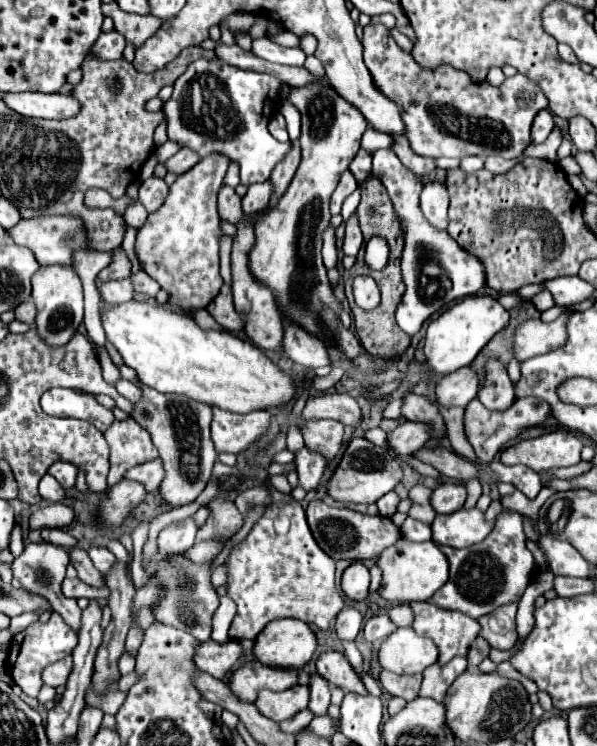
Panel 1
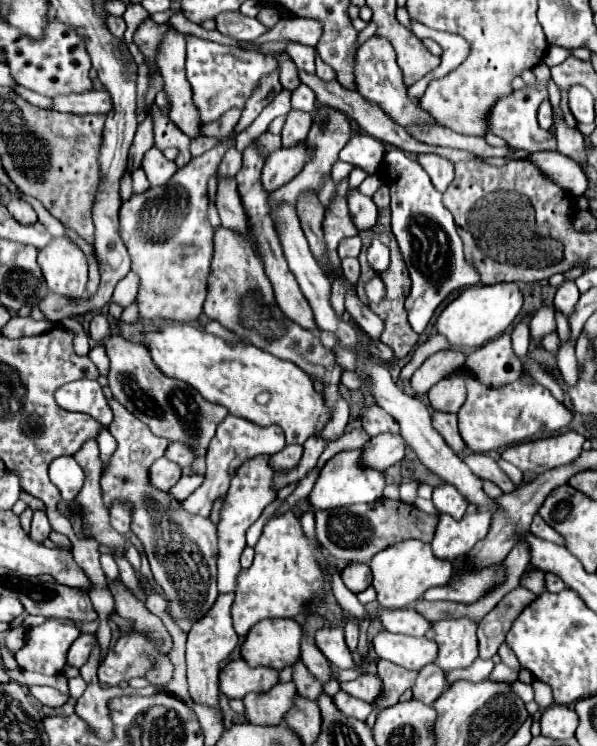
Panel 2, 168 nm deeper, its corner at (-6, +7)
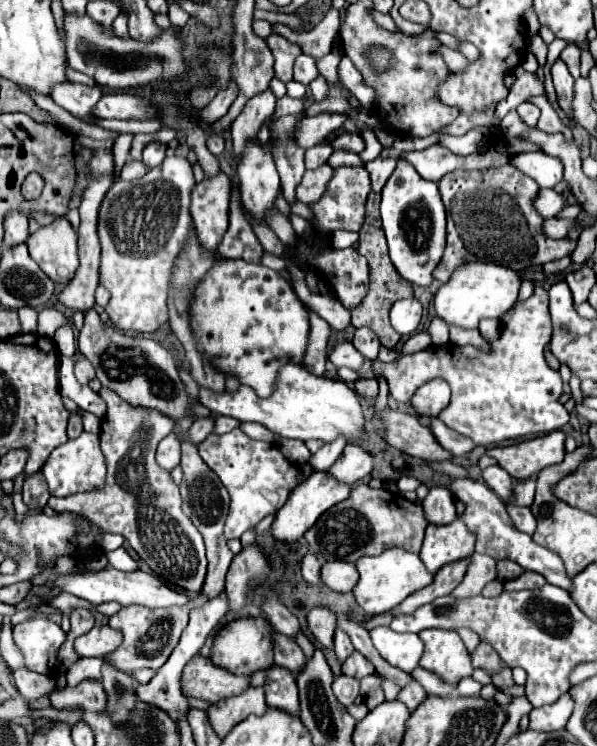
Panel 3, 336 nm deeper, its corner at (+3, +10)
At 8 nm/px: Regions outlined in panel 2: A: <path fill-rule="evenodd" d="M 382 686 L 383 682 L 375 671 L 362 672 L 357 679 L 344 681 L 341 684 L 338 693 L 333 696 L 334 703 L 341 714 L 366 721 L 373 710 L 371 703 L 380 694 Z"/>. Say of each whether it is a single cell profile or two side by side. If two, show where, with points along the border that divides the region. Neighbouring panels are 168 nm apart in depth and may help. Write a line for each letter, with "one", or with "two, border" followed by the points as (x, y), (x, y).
A: two, border (340, 688), (355, 696), (370, 703)

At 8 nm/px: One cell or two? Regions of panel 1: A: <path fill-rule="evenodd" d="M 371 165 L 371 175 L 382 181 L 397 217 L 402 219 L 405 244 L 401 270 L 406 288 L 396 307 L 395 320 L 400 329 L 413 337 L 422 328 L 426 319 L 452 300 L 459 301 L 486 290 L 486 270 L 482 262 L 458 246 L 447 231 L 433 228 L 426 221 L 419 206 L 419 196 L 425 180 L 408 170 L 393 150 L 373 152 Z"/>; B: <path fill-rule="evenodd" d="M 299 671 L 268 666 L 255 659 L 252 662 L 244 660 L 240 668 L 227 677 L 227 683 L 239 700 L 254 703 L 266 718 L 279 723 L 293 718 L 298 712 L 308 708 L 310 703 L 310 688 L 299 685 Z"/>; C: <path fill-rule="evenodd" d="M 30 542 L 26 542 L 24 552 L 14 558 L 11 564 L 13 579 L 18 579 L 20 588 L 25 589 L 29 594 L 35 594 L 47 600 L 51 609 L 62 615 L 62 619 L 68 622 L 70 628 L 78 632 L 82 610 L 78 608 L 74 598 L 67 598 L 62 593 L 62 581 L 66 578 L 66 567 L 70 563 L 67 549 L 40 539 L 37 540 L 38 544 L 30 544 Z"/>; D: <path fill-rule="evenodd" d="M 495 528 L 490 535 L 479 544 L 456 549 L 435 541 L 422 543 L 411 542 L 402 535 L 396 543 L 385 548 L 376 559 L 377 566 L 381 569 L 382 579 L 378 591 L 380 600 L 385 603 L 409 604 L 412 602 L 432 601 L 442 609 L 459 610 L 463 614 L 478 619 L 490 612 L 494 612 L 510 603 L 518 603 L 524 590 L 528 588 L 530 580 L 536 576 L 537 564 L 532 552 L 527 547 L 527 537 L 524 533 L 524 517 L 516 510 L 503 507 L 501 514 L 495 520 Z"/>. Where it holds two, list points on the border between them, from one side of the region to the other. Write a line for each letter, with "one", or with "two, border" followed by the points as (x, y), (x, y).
A: one
B: two, border (298, 685), (281, 691), (272, 691), (264, 688), (252, 702)
C: one
D: two, border (436, 543), (435, 545), (448, 562), (448, 576), (447, 580), (431, 596), (431, 600)

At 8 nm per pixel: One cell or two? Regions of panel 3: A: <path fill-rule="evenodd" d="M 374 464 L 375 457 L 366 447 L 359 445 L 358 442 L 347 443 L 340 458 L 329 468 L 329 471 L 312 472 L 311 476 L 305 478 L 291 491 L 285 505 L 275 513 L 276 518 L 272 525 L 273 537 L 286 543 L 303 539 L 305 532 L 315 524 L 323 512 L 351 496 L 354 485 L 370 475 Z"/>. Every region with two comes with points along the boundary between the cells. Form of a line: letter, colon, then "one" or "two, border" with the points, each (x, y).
A: two, border (329, 470), (337, 479), (353, 485)

